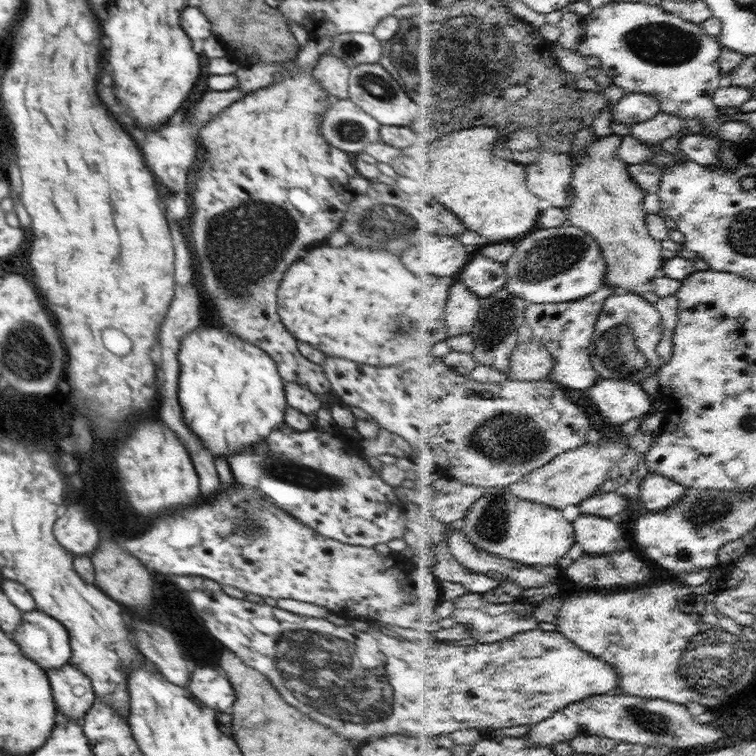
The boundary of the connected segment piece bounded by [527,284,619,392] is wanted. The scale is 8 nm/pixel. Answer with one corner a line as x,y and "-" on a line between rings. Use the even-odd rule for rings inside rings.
606,284
596,294
585,299
569,303
530,303
527,310
527,322
534,330
534,340
544,342
550,347
557,367
554,368
550,380
562,384
567,389
590,391
602,379
601,372
593,363
593,339
597,332
597,324
605,310
607,300
619,292
616,286

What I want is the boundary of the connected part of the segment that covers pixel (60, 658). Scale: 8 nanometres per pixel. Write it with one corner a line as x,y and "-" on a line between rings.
40,610
24,612
22,624
12,632
12,638
24,656
30,656
46,672
64,666
72,656
66,627

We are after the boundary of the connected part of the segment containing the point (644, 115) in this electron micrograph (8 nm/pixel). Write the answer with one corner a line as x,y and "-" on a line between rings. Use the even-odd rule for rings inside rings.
645,92
628,93
615,106
614,116
617,122
630,128
641,122
648,122
663,111
661,100
653,94

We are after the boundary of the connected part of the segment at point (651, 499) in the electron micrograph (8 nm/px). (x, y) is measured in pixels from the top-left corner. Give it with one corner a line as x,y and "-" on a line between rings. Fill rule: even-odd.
650,472
640,484
640,498
647,510
659,512
676,506
686,496
686,487
657,472

